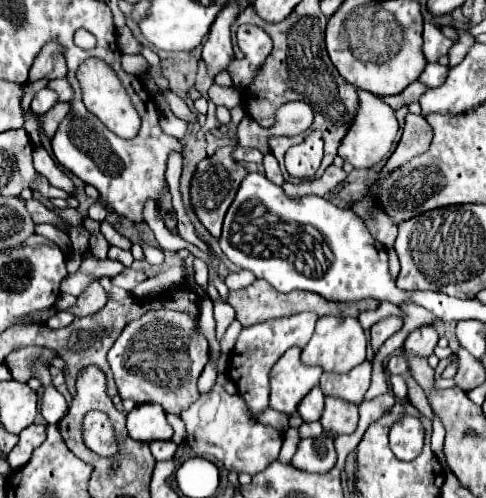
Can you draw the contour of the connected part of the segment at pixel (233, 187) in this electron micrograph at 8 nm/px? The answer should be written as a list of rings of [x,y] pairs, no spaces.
[[[224,146],[224,148],[218,148],[212,156],[200,160],[196,164],[196,172],[194,172],[192,180],[190,180],[190,202],[192,202],[192,208],[194,208],[196,216],[198,216],[198,220],[204,224],[204,228],[214,238],[220,238],[224,214],[226,214],[228,206],[232,204],[242,178],[248,174],[246,168],[232,158],[232,152],[234,152],[234,146]]]

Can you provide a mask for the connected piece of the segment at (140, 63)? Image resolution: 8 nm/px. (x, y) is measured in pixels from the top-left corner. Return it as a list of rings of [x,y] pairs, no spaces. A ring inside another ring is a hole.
[[[124,54],[124,56],[122,56],[122,68],[124,68],[126,72],[138,76],[140,70],[146,70],[146,68],[148,68],[148,62],[144,60],[142,54]]]

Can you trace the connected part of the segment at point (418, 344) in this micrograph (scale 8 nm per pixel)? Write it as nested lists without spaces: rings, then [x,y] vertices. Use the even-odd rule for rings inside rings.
[[[428,324],[428,326],[420,326],[414,332],[410,332],[404,342],[404,348],[418,356],[428,358],[434,352],[436,344],[438,344],[438,332],[436,332],[434,324]]]

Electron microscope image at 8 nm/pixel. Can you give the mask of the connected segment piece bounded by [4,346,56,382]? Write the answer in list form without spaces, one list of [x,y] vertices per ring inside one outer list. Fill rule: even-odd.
[[[20,346],[20,348],[12,350],[12,354],[8,354],[4,364],[8,366],[14,380],[28,382],[32,378],[32,362],[42,360],[44,364],[50,366],[54,356],[56,356],[54,350],[48,350],[42,346]]]

